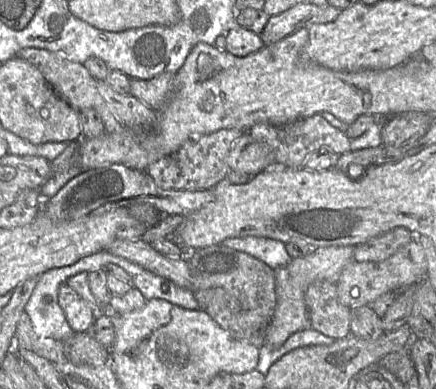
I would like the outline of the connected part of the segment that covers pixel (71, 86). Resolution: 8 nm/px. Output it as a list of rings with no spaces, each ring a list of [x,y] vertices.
[[[33,47],[21,49],[17,57],[36,66],[55,93],[77,111],[84,108],[96,110],[102,119],[105,133],[116,134],[123,130],[125,126],[110,110],[105,100],[98,92],[97,80],[90,74],[84,64],[71,61],[49,50]]]

